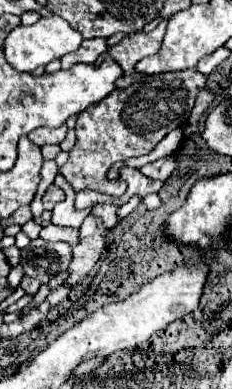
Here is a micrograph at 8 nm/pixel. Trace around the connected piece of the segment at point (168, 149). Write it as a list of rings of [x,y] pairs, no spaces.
[[[178,127],[178,129],[175,129],[166,135],[166,137],[164,137],[164,139],[162,139],[149,154],[142,157],[130,158],[128,161],[125,161],[124,164],[125,166],[139,169],[148,163],[172,155],[178,149],[178,146],[181,144],[182,139],[182,129],[181,127]]]

